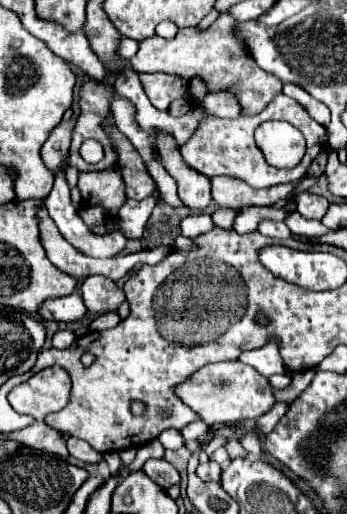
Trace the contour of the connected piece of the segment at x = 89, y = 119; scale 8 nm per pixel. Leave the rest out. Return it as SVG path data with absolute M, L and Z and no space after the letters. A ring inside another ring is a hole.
M86 81L80 89L80 115L78 115L78 121L76 121L76 127L74 127L74 135L72 135L72 147L70 147L70 165L78 167L80 171L100 171L100 169L108 169L108 167L114 167L118 163L118 155L116 155L116 143L114 139L104 131L104 125L106 125L106 119L112 115L112 109L110 109L110 103L112 103L112 87L106 85L106 83L96 83L96 81ZM86 139L98 139L102 145L104 145L104 159L96 165L88 165L82 157L80 157L80 145L86 141Z

